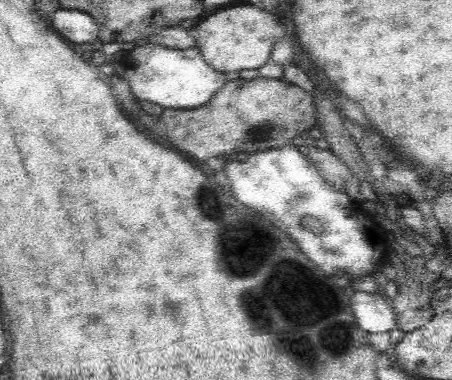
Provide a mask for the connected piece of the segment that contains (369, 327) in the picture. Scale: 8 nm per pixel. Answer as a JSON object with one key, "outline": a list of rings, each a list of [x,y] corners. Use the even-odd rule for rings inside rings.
{"outline":[[[358,291],[352,297],[352,315],[366,333],[388,333],[397,327],[396,312],[385,294]]]}

